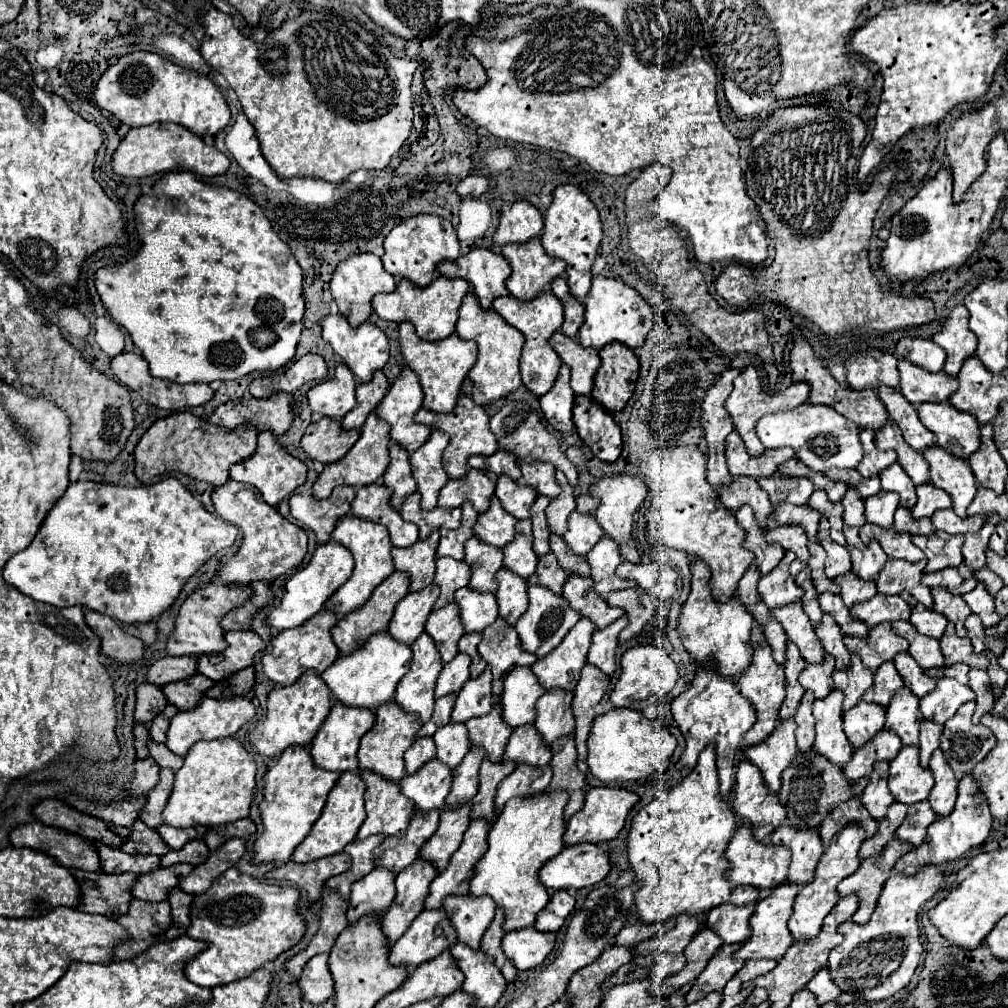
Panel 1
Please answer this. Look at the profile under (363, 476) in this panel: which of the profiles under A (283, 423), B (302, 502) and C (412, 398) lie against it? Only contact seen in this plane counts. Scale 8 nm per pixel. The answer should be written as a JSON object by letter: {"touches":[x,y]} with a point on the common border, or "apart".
{"A":"apart","B":{"touches":[332,491]},"C":{"touches":[386,423]}}

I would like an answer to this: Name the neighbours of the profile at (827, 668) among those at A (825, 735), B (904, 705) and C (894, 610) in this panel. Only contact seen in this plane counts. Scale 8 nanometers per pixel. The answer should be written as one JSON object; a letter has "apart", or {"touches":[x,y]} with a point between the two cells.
{"A":{"touches":[825,697]},"B":"apart","C":"apart"}

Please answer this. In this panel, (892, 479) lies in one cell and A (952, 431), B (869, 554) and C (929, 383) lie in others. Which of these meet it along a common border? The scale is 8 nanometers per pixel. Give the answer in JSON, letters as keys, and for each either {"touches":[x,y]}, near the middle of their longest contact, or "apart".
{"A":"apart","B":"apart","C":"apart"}

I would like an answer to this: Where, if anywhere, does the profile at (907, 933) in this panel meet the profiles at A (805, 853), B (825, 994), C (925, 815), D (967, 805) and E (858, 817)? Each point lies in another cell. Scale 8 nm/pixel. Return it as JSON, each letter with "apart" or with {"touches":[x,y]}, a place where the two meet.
{"A":"apart","B":{"touches":[832,980]},"C":"apart","D":{"touches":[917,871]},"E":"apart"}

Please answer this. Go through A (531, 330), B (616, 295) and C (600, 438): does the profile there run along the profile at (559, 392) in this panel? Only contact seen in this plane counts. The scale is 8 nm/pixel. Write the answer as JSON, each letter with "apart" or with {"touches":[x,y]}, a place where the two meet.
{"A":{"touches":[553,383]},"B":"apart","C":{"touches":[571,413]}}

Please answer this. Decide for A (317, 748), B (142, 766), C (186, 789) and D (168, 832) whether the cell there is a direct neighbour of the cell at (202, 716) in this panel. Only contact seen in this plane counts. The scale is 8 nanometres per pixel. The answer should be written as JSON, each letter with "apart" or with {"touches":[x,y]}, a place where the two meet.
{"A":"apart","B":"apart","C":{"touches":[207,740]},"D":"apart"}

